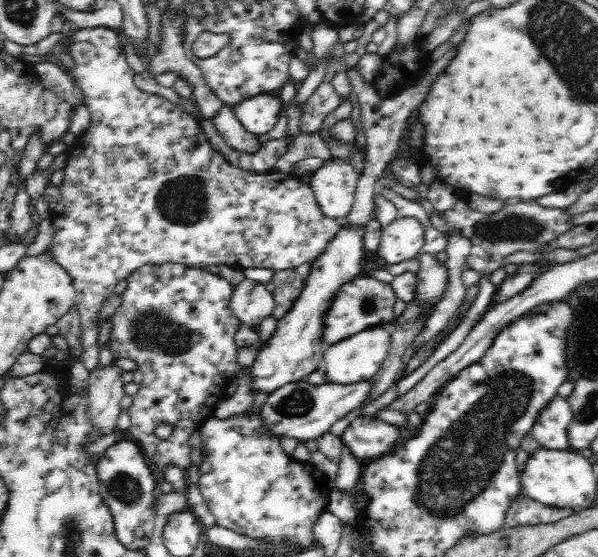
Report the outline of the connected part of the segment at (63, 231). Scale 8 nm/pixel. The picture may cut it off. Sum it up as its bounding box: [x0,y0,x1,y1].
[49,26,342,372]

